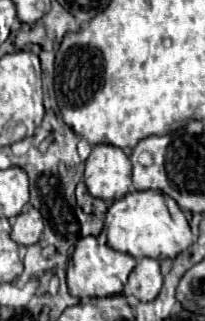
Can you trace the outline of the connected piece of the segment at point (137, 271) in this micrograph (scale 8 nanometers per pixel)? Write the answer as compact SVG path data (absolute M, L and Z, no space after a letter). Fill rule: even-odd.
M141 258L137 260L137 266L129 274L125 292L131 292L141 302L149 302L155 300L161 286L163 286L163 276L159 272L159 262L153 258Z

